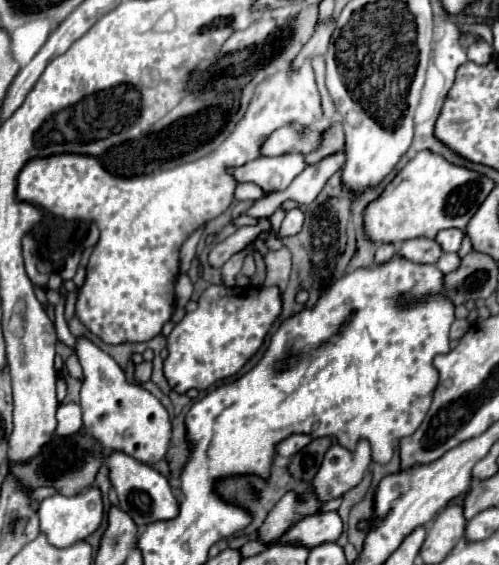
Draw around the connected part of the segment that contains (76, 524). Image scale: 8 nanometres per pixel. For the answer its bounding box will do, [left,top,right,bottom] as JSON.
[40,486,104,548]

